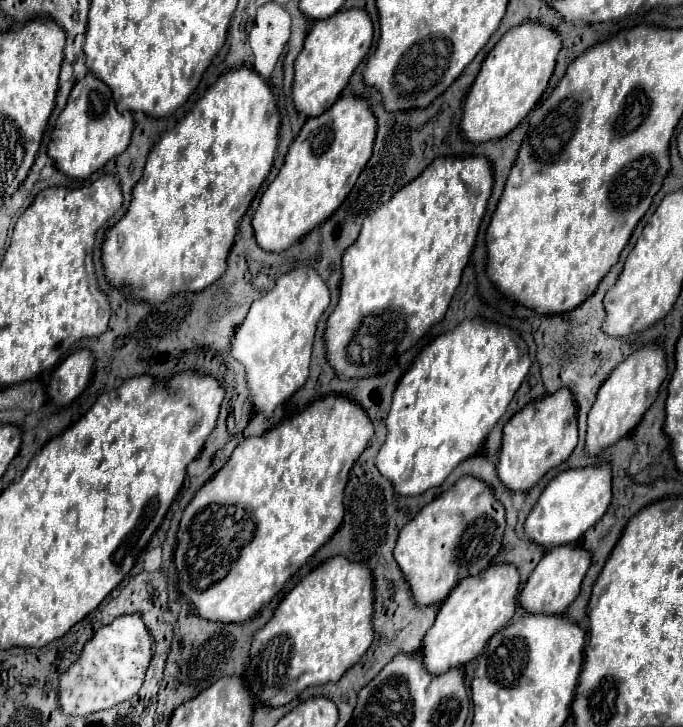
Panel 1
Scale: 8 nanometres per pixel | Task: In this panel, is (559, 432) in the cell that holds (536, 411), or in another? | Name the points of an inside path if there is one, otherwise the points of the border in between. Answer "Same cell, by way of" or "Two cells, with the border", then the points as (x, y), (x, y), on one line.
Same cell, by way of (547, 422)

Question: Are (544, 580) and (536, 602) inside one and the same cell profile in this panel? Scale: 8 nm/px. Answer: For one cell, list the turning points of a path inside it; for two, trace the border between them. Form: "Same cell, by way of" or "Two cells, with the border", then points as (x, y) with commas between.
Same cell, by way of (540, 591)

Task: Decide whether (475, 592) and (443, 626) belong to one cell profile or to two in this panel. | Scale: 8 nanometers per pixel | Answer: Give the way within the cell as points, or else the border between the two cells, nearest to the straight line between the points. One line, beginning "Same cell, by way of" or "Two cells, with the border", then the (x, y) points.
Same cell, by way of (459, 612)

